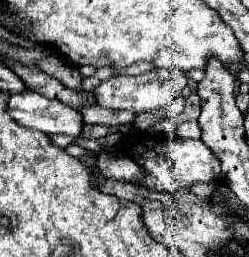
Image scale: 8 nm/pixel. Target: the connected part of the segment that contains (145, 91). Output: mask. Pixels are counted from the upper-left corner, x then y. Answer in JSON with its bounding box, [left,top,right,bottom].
[96,68,186,114]

